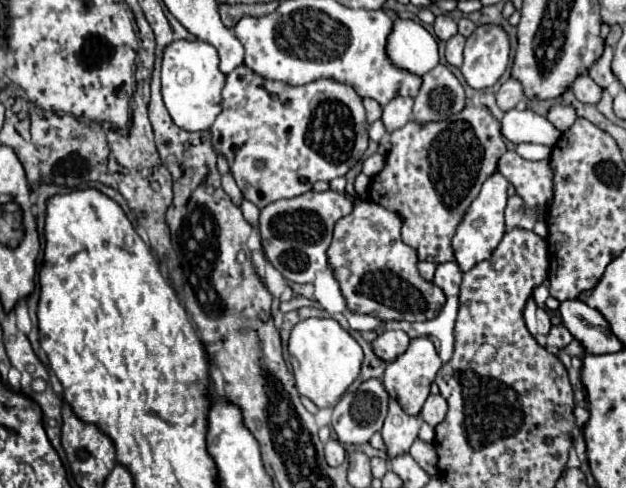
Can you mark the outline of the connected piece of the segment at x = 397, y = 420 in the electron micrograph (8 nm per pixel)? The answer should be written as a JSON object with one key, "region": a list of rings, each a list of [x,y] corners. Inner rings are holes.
{"region":[[[390,399],[390,411],[382,427],[382,437],[386,443],[388,457],[398,457],[410,451],[412,443],[418,439],[420,425],[424,421],[420,417],[410,417],[406,415],[396,401]]]}

